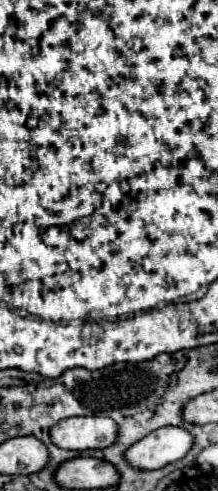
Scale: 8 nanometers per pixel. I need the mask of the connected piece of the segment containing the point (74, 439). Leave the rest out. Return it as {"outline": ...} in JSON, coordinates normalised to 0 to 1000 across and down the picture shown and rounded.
{"outline":[[[317,849],[234,874],[234,898],[289,914],[472,914],[537,898],[537,862],[509,849]]]}

